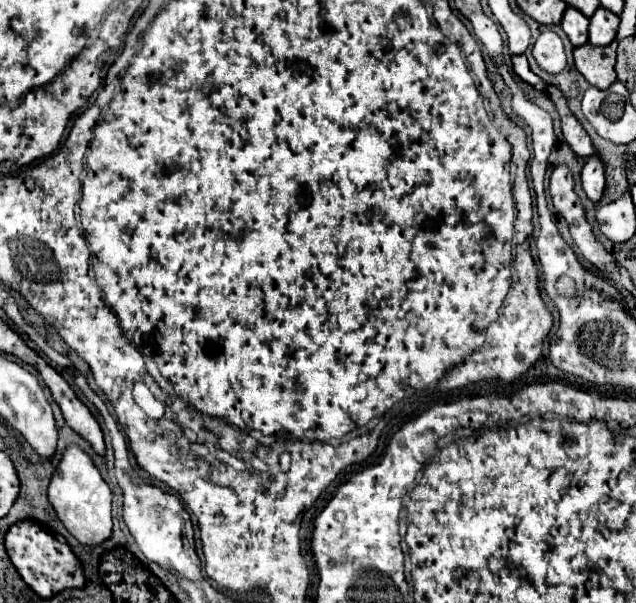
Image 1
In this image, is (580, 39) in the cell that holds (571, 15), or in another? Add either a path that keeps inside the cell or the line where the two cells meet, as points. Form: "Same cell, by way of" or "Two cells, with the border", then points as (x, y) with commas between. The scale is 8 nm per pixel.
Same cell, by way of (576, 40)

